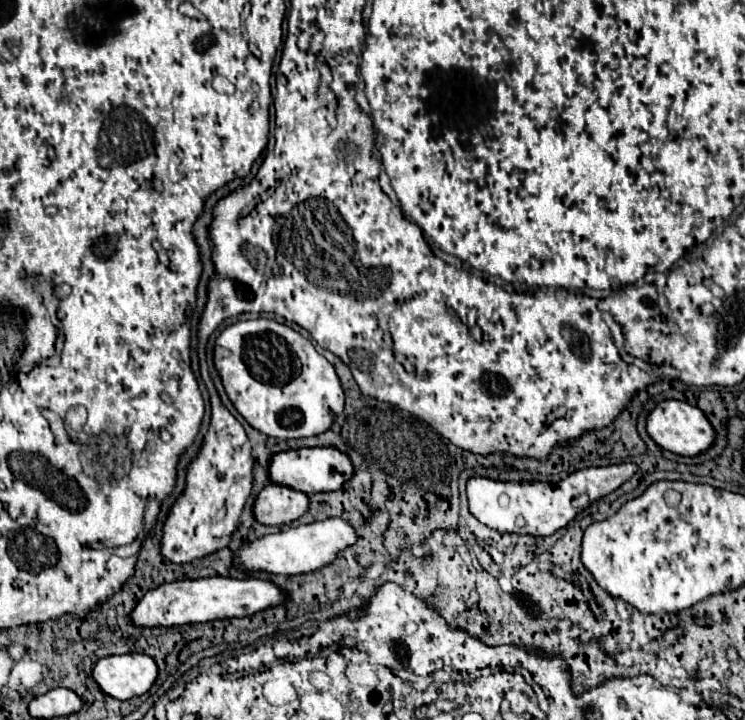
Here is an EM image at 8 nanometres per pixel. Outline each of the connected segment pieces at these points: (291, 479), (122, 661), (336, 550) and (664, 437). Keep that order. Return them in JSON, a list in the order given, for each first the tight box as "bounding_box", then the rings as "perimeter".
[{"bounding_box":[269,447,353,495],"perimeter":[[[313,447],[313,449],[277,453],[269,463],[269,475],[271,475],[271,481],[279,485],[287,485],[311,495],[311,493],[341,489],[341,485],[353,477],[353,465],[349,457],[335,447]]]},{"bounding_box":[93,653,159,699],"perimeter":[[[141,653],[105,657],[93,669],[93,679],[101,691],[115,699],[131,699],[147,693],[157,681],[157,675],[159,669],[153,657]]]},{"bounding_box":[235,517,357,575],"perimeter":[[[331,517],[319,523],[289,527],[287,531],[279,531],[273,535],[265,535],[253,543],[247,543],[241,547],[241,551],[235,555],[235,565],[239,569],[251,569],[251,571],[267,571],[267,573],[279,573],[279,575],[299,575],[299,573],[311,573],[325,565],[331,565],[337,555],[357,543],[355,527],[339,517]]]},{"bounding_box":[647,401,715,457],"perimeter":[[[685,401],[659,403],[647,417],[647,433],[659,447],[663,447],[675,455],[687,455],[687,457],[695,457],[695,455],[707,451],[715,443],[713,425],[707,421],[707,417],[703,415],[701,409],[697,409]]]}]

